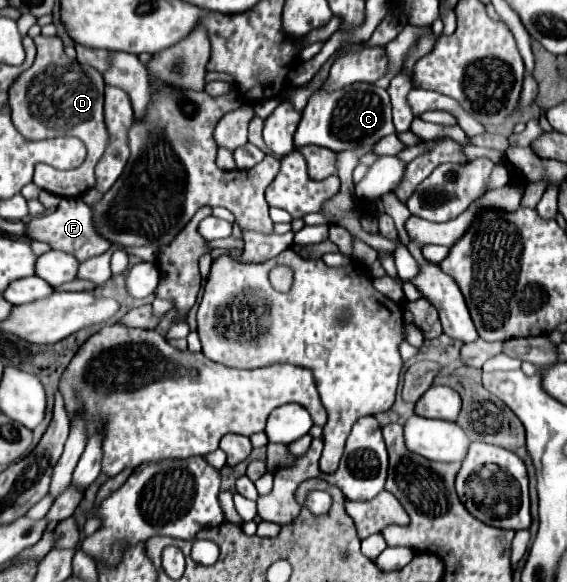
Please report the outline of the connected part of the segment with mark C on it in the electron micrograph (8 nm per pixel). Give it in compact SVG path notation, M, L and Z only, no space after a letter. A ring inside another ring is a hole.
M354 83L346 89L334 93L316 91L308 105L304 107L300 125L294 133L294 145L324 145L332 151L348 149L344 145L372 147L382 137L394 133L392 125L392 105L386 89L380 89L370 83Z

